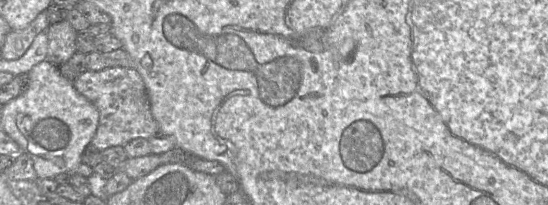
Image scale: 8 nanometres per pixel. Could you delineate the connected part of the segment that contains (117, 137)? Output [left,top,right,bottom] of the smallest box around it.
[73,67,159,151]

